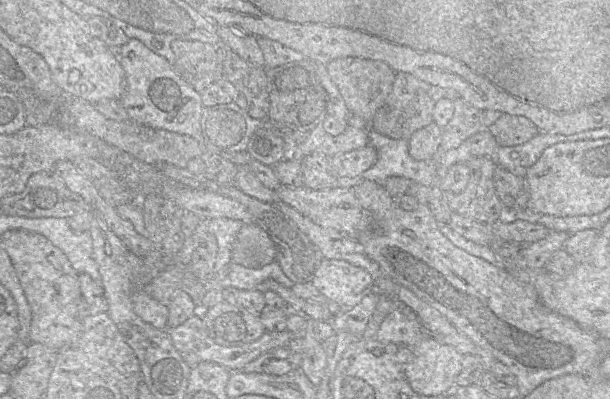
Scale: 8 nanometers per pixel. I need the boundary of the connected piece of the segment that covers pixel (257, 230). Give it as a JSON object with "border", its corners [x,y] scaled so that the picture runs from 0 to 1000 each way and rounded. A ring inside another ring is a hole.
{"border":[[[403,561],[384,609],[380,654],[410,672],[428,672],[451,654],[452,619],[423,561]]]}

